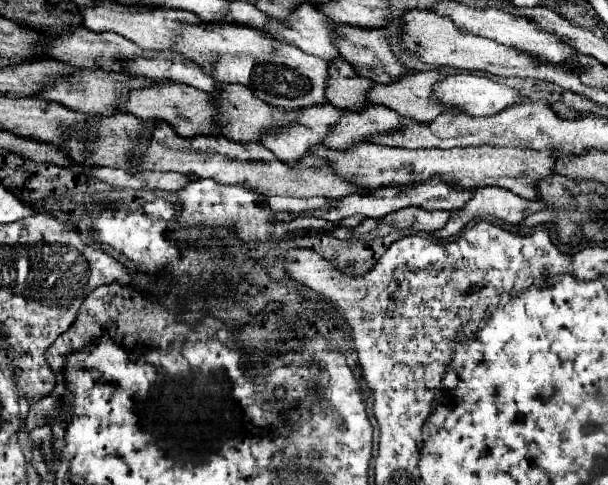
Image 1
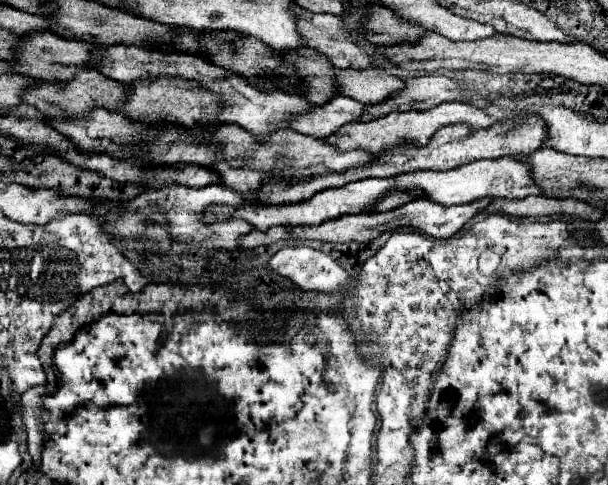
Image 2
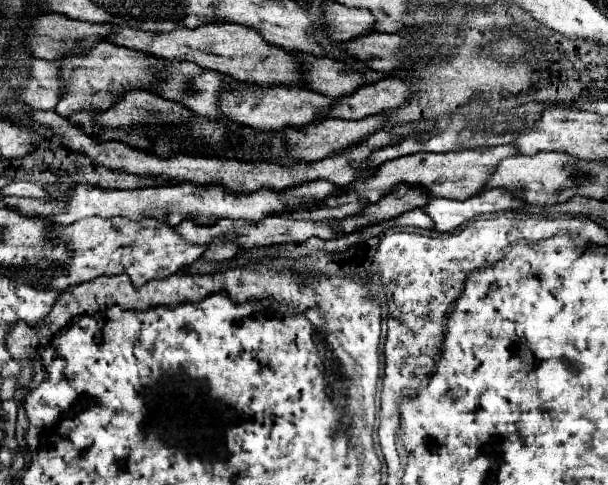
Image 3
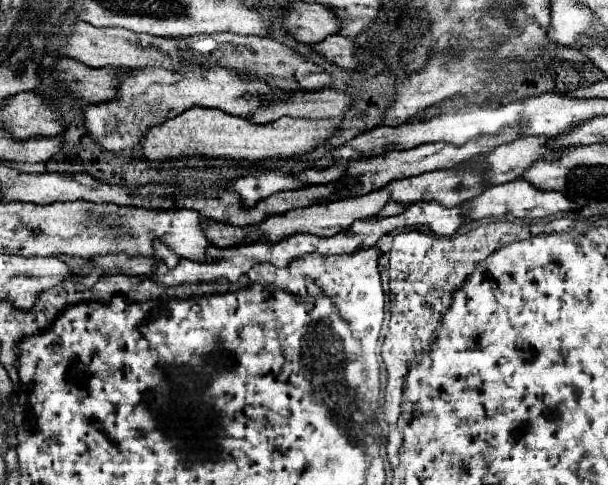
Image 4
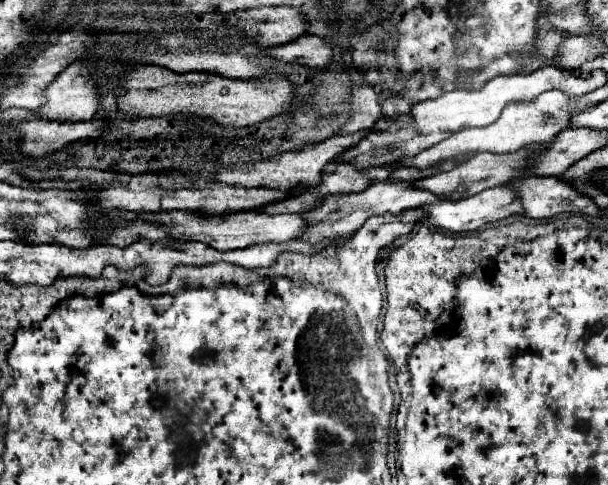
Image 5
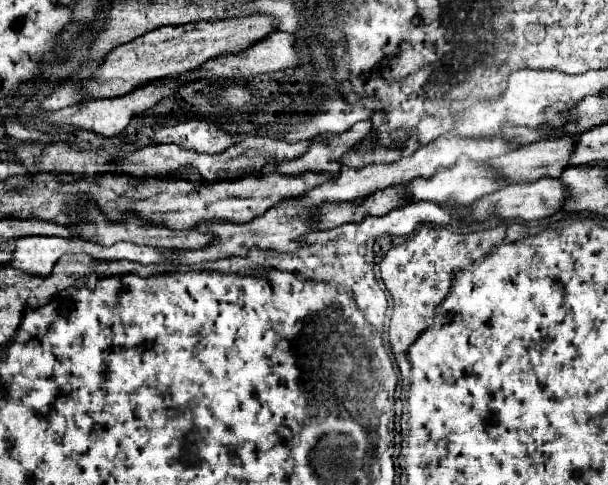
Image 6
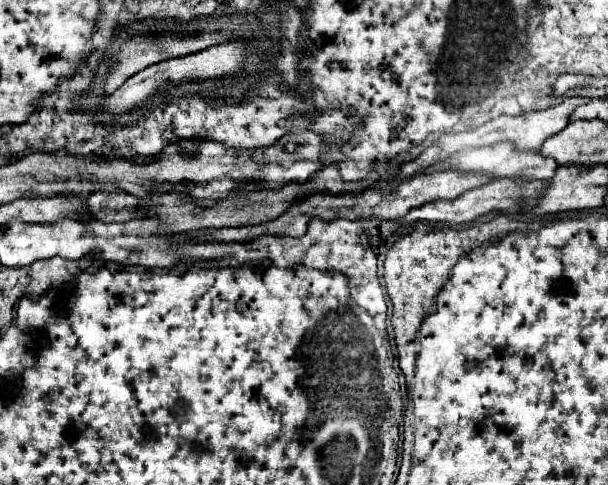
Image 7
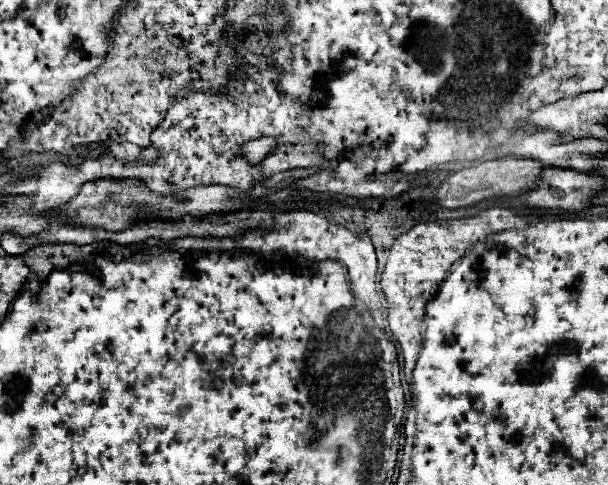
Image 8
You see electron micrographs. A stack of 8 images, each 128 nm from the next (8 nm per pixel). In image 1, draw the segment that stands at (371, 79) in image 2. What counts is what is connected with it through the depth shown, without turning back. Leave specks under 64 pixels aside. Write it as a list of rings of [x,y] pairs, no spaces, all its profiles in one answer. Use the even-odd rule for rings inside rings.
[[[442,70],[408,72],[408,76],[404,76],[404,80],[396,80],[396,84],[376,84],[370,100],[372,104],[396,110],[400,116],[410,116],[420,124],[428,124],[444,110],[454,108],[432,100],[432,86],[444,76],[446,72]]]

